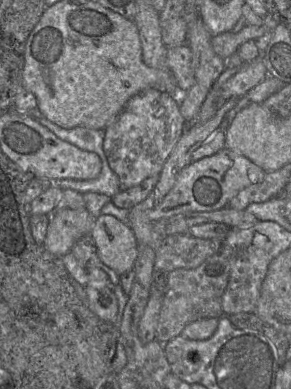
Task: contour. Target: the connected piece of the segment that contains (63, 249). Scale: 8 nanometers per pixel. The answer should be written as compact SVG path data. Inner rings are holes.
M85 208L55 210L49 216L43 247L58 257L70 252L80 237L89 234L95 220Z

